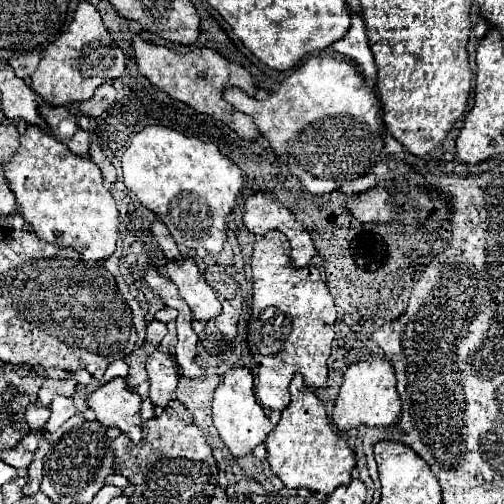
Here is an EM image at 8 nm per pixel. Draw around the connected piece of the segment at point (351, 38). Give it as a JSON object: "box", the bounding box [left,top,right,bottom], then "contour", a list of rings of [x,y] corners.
{"box":[333,13,377,85],"contour":[[[351,13],[351,27],[347,31],[347,37],[345,39],[341,37],[339,41],[335,41],[333,49],[341,55],[351,57],[359,65],[359,69],[363,71],[365,79],[375,85],[377,69],[375,69],[373,55],[371,55],[371,49],[369,49],[369,43],[367,43],[365,25],[363,25],[363,19],[359,17],[359,13]]]}

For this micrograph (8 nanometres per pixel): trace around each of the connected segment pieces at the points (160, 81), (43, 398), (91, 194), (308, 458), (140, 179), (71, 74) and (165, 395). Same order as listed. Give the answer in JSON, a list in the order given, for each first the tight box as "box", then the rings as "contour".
[{"box":[133,37,259,143],"contour":[[[141,37],[133,39],[133,47],[135,47],[135,57],[137,57],[137,65],[139,65],[141,75],[145,75],[161,91],[165,91],[173,99],[193,107],[199,113],[215,115],[215,119],[229,125],[245,141],[255,143],[259,139],[259,131],[257,131],[253,119],[249,115],[235,111],[229,103],[223,101],[223,93],[229,87],[239,87],[241,91],[245,91],[249,95],[257,93],[257,85],[255,85],[253,77],[241,65],[227,61],[225,57],[221,57],[219,53],[215,53],[213,49],[207,49],[207,47],[185,51],[185,55],[181,55],[175,49],[157,47],[157,45],[141,39]]]},{"box":[38,379,77,406],"contour":[[[47,379],[44,381],[43,386],[40,389],[44,392],[42,391],[42,393],[39,393],[38,401],[41,402],[43,406],[49,406],[55,396],[72,396],[73,393],[75,393],[75,389],[77,389],[77,383],[75,383],[73,379]]]},{"box":[3,125,119,261],"contour":[[[29,125],[25,133],[19,137],[19,143],[21,145],[17,147],[15,155],[9,161],[5,161],[3,171],[11,185],[11,191],[15,193],[17,207],[21,215],[25,217],[25,221],[29,223],[29,227],[33,227],[37,237],[43,241],[79,249],[83,253],[83,259],[87,261],[107,259],[115,251],[119,213],[117,213],[113,195],[103,183],[99,167],[89,157],[73,155],[61,141],[41,131],[37,125]]]},{"box":[265,373,357,495],"contour":[[[299,373],[291,379],[291,403],[283,411],[277,427],[267,435],[265,445],[273,473],[287,487],[307,487],[309,491],[319,491],[323,495],[331,495],[339,485],[349,485],[351,469],[357,463],[345,437],[331,427],[325,405],[309,387],[305,387]]]},{"box":[121,125,243,253],"contour":[[[161,125],[145,127],[133,137],[121,159],[121,169],[127,189],[137,195],[141,205],[161,217],[179,245],[205,247],[209,253],[223,249],[225,223],[243,187],[243,177],[231,159],[221,157],[213,143],[203,143]]]},{"box":[31,3,125,105],"contour":[[[81,3],[69,23],[67,31],[61,33],[45,51],[39,67],[31,75],[35,91],[53,105],[67,105],[73,101],[85,101],[103,81],[117,79],[117,73],[125,69],[125,55],[105,29],[99,11],[91,3]]]},{"box":[147,351,179,409],"contour":[[[155,351],[147,361],[147,373],[151,383],[149,399],[153,401],[153,405],[163,409],[175,397],[175,389],[179,383],[179,365],[175,361],[173,367],[173,361],[175,359],[171,359],[171,355],[165,351]]]}]

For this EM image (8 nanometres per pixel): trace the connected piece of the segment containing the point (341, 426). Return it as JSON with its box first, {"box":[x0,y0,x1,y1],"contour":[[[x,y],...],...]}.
{"box":[331,357,401,431],"contour":[[[379,357],[353,363],[343,375],[343,385],[339,389],[339,397],[335,401],[333,415],[331,415],[333,423],[337,425],[339,431],[355,429],[359,425],[389,427],[397,423],[401,419],[401,399],[395,387],[397,387],[397,379],[391,361]]]}

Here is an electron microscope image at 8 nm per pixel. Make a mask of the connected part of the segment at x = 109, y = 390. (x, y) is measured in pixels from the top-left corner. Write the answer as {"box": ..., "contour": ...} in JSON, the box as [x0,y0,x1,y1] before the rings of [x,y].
{"box":[87,379,143,443],"contour":[[[113,379],[87,397],[89,407],[95,411],[99,423],[107,427],[119,427],[133,443],[141,443],[141,403],[143,399],[129,391],[125,379]]]}

